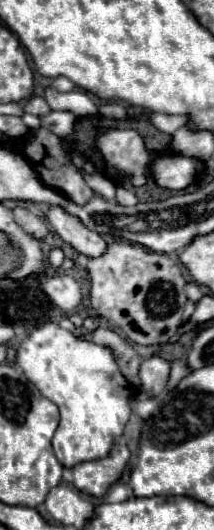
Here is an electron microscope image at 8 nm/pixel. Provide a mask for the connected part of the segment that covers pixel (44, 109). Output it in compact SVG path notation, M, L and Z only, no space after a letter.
M31 97L29 101L25 101L23 109L25 109L25 113L33 113L33 115L39 115L39 117L51 113L51 107L47 105L47 101L43 97Z

